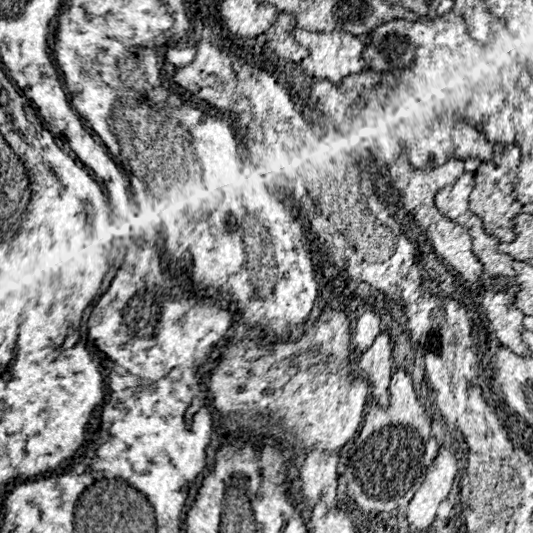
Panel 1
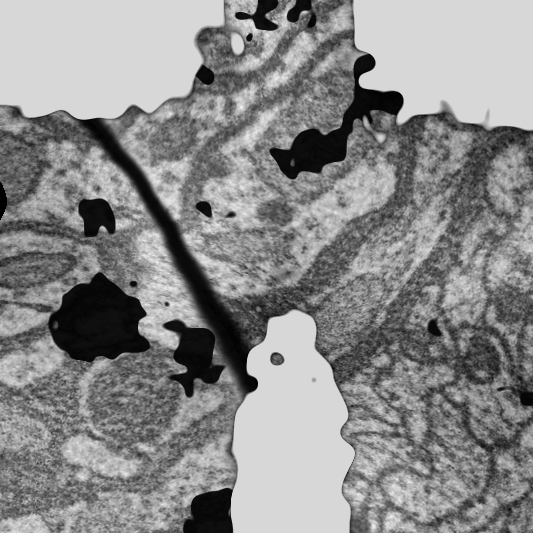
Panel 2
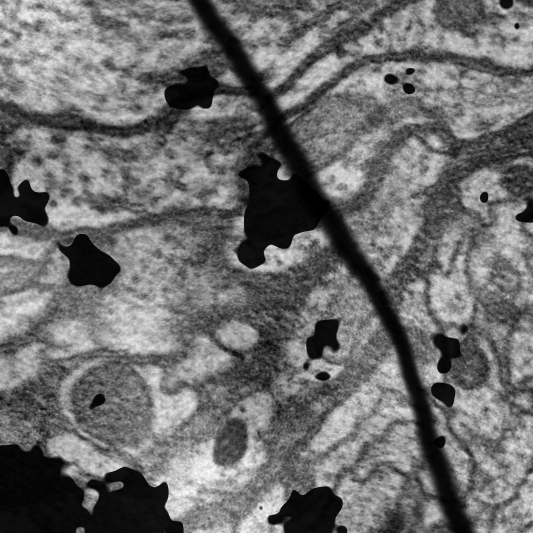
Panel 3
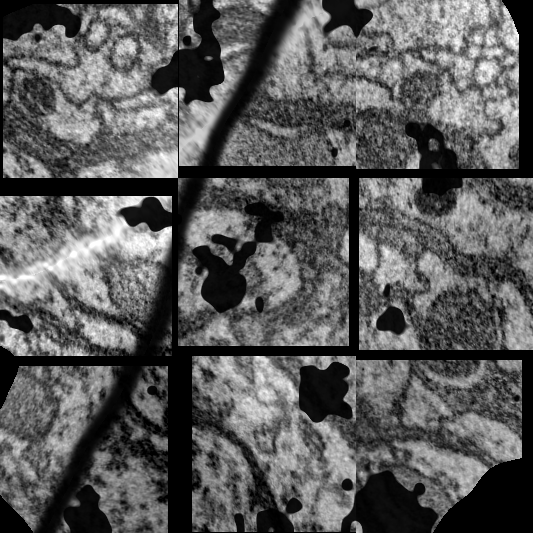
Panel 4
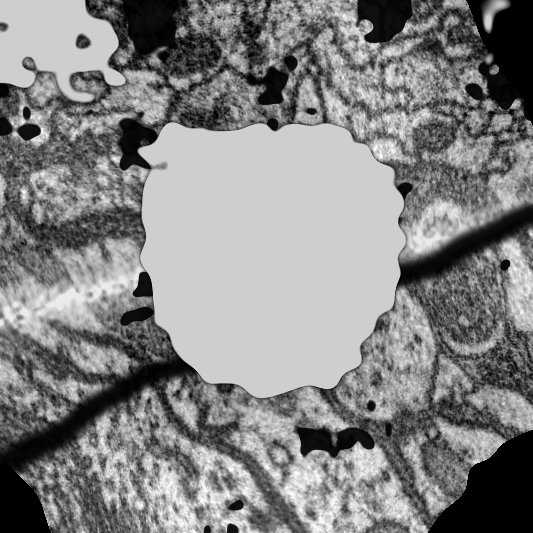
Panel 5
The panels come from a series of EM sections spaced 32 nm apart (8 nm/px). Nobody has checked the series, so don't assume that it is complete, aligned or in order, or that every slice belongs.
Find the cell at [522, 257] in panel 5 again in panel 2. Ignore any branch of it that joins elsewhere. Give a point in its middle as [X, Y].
[82, 450]

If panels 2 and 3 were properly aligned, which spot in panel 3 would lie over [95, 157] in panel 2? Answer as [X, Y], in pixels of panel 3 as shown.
[76, 147]

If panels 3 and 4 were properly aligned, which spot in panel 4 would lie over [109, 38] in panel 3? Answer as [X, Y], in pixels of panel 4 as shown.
[135, 513]

